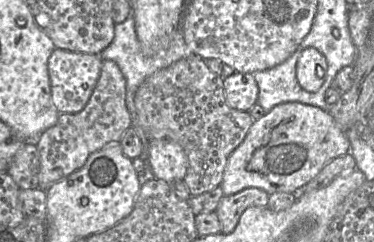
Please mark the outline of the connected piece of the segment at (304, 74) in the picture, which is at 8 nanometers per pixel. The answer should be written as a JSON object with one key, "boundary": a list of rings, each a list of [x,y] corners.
{"boundary":[[[314,47],[305,48],[298,59],[296,76],[299,84],[310,92],[317,91],[325,80],[327,61]]]}

